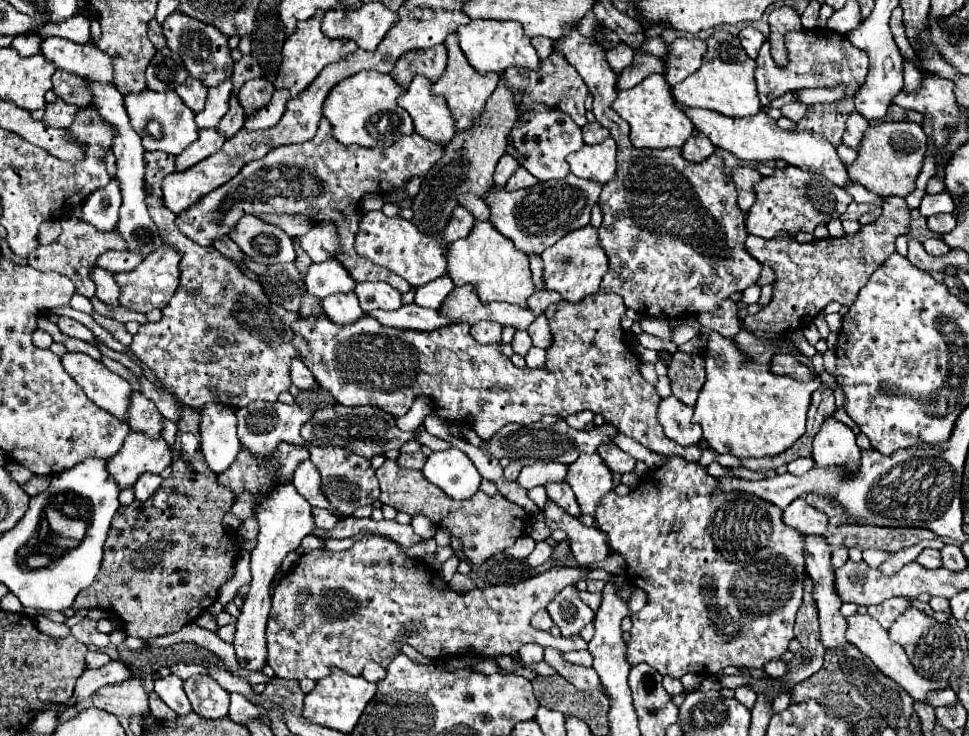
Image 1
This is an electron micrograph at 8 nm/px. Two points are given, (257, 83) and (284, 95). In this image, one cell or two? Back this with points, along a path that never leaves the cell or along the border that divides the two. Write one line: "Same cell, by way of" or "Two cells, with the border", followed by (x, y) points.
Two cells, with the border (245, 119), (251, 118), (251, 115), (256, 114), (258, 110), (261, 110), (264, 106), (267, 106), (270, 103), (272, 96), (274, 95), (275, 89)

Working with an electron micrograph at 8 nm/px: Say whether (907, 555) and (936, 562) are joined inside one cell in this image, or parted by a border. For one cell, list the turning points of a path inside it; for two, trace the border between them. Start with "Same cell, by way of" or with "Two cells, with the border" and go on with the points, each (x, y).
Two cells, with the border (916, 561), (916, 558), (918, 558), (920, 552), (922, 552), (922, 550), (925, 550), (926, 548), (940, 550)

